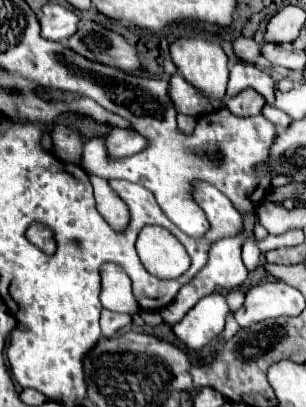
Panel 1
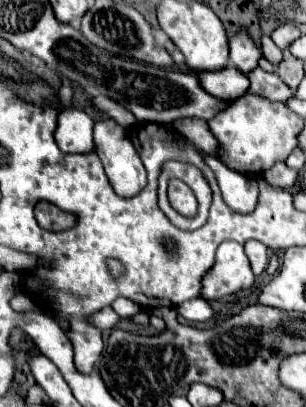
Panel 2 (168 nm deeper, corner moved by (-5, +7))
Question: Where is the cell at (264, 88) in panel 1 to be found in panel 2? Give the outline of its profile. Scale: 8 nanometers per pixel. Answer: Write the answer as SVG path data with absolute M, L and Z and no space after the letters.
M241 30L233 40L229 40L229 60L231 66L235 66L239 72L249 74L253 68L259 66L259 58L261 58L261 50L247 36L245 30Z

